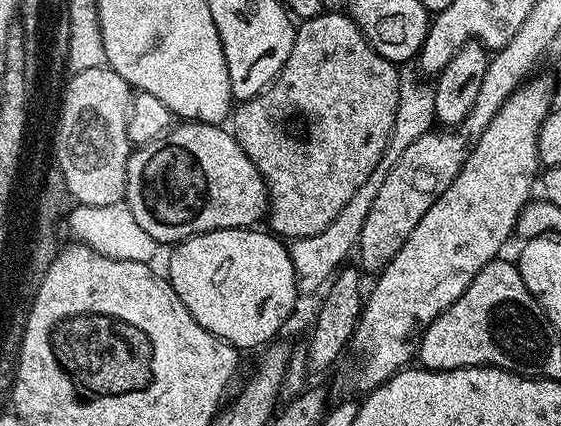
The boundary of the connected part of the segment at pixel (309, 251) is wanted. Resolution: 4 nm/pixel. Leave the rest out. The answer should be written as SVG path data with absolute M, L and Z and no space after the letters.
M406 72L402 73L399 78L397 116L394 117L393 128L390 130L389 140L386 141L385 152L382 153L381 160L370 174L369 180L350 197L348 204L345 204L345 208L330 222L328 228L317 233L316 236L296 238L288 245L290 260L293 262L295 285L302 295L311 294L319 288L321 290L346 261L345 256L350 251L351 253L354 251L358 245L361 228L364 227L369 208L376 199L377 191L383 184L383 180L387 178L387 174L397 164L406 148L430 131L435 121L434 89L430 85L421 84Z

